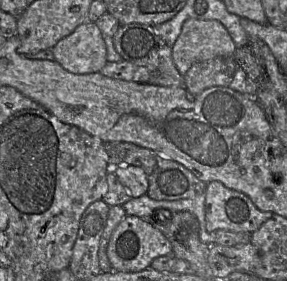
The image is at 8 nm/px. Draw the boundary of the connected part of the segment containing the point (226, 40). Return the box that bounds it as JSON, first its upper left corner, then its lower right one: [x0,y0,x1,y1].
[172,19,237,76]

